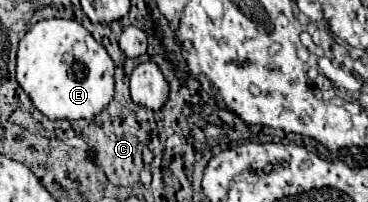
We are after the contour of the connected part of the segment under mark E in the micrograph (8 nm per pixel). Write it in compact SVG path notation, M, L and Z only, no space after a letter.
M43 19L19 41L17 81L49 119L91 119L113 99L113 59L81 23Z

